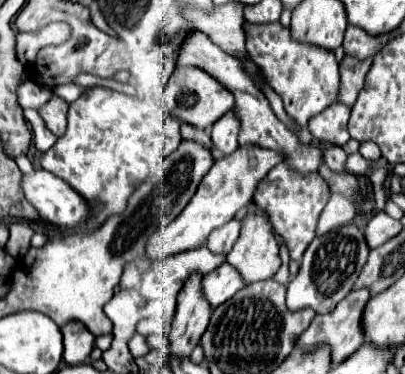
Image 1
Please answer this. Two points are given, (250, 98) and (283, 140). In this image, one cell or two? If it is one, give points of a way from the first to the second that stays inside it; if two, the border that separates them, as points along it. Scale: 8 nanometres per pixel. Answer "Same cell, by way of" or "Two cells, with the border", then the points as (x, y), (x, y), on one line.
Same cell, by way of (281, 140)

